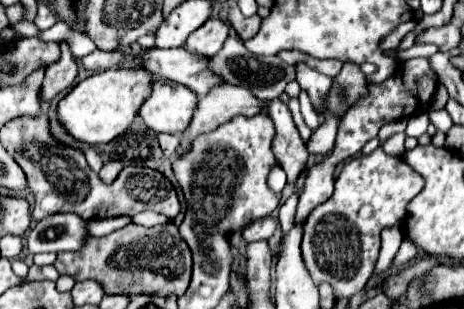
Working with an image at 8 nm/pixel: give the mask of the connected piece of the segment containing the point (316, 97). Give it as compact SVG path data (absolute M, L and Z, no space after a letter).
M297 64L295 68L297 68L297 82L307 92L313 110L317 114L325 114L327 112L327 94L331 90L333 78L319 74L317 70L313 70L305 64Z

